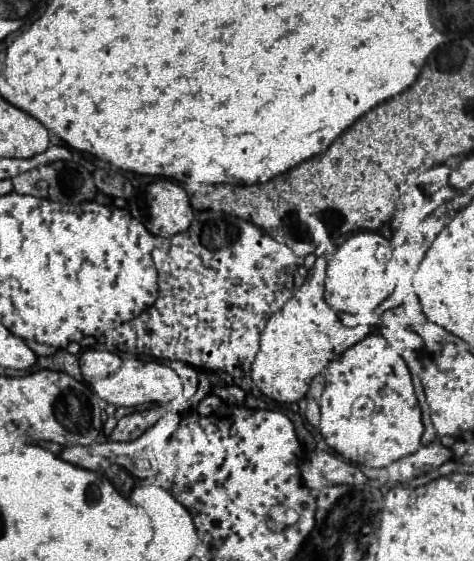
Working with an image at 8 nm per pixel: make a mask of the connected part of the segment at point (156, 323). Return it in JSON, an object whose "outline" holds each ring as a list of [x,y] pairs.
{"outline":[[[198,211],[190,229],[172,237],[168,255],[156,267],[160,279],[156,303],[132,321],[114,327],[108,333],[108,343],[132,355],[150,355],[162,361],[178,359],[198,369],[226,371],[234,377],[244,377],[250,373],[254,355],[258,353],[266,319],[270,319],[274,311],[280,311],[286,299],[294,295],[292,275],[298,267],[298,257],[246,219],[222,211]]]}

